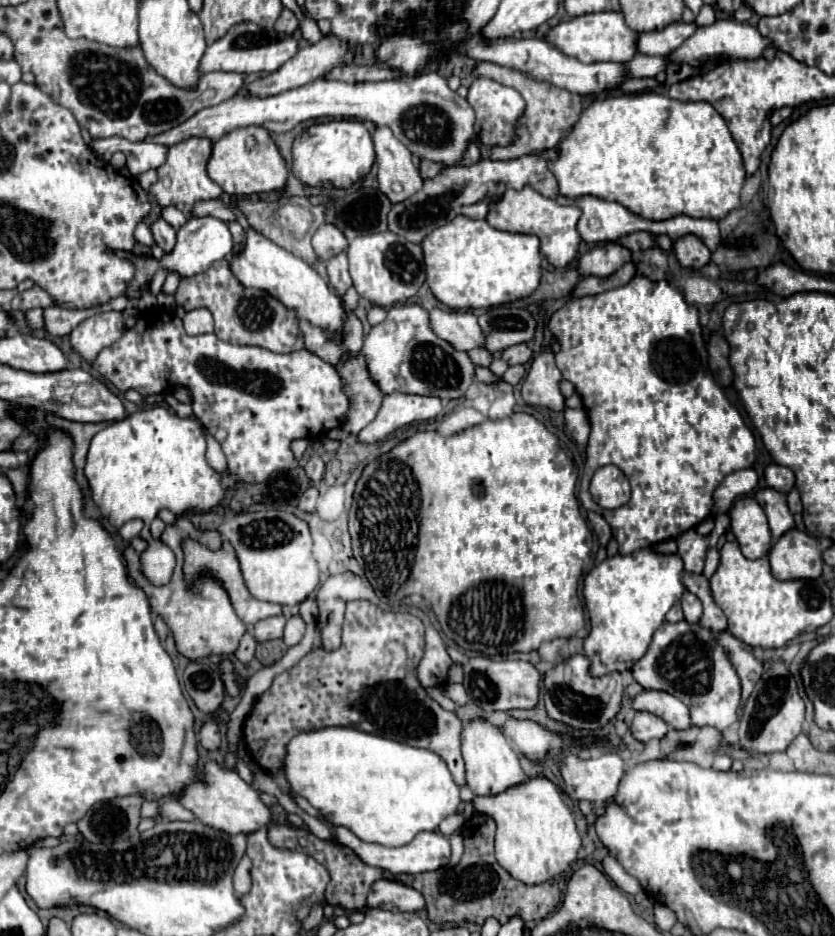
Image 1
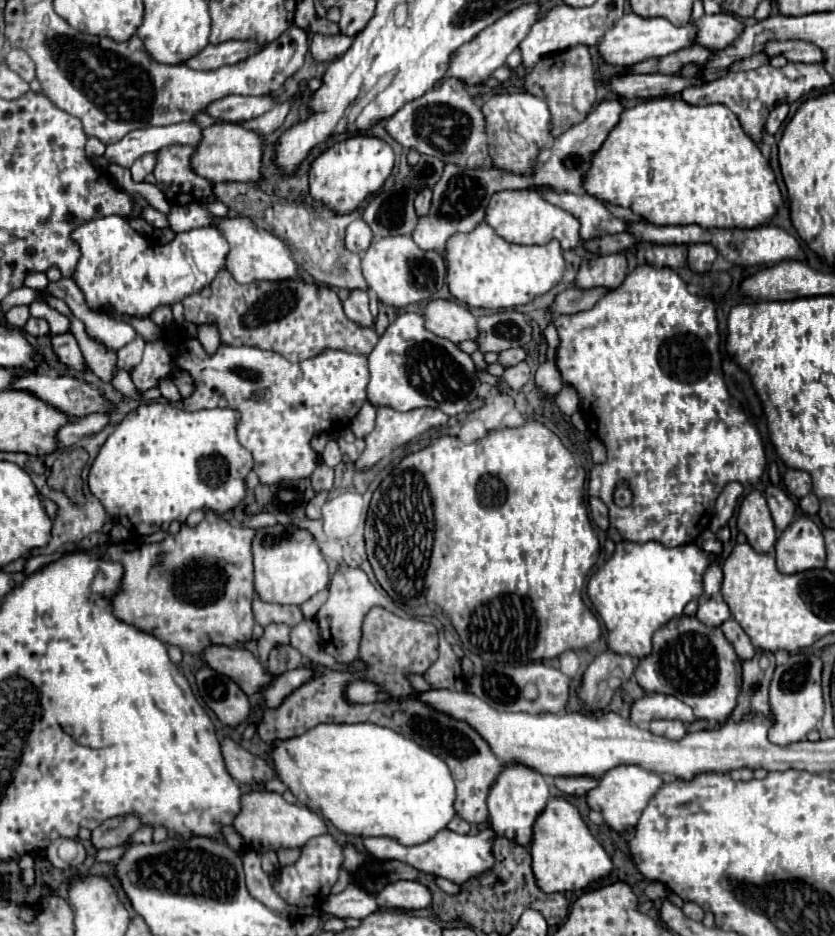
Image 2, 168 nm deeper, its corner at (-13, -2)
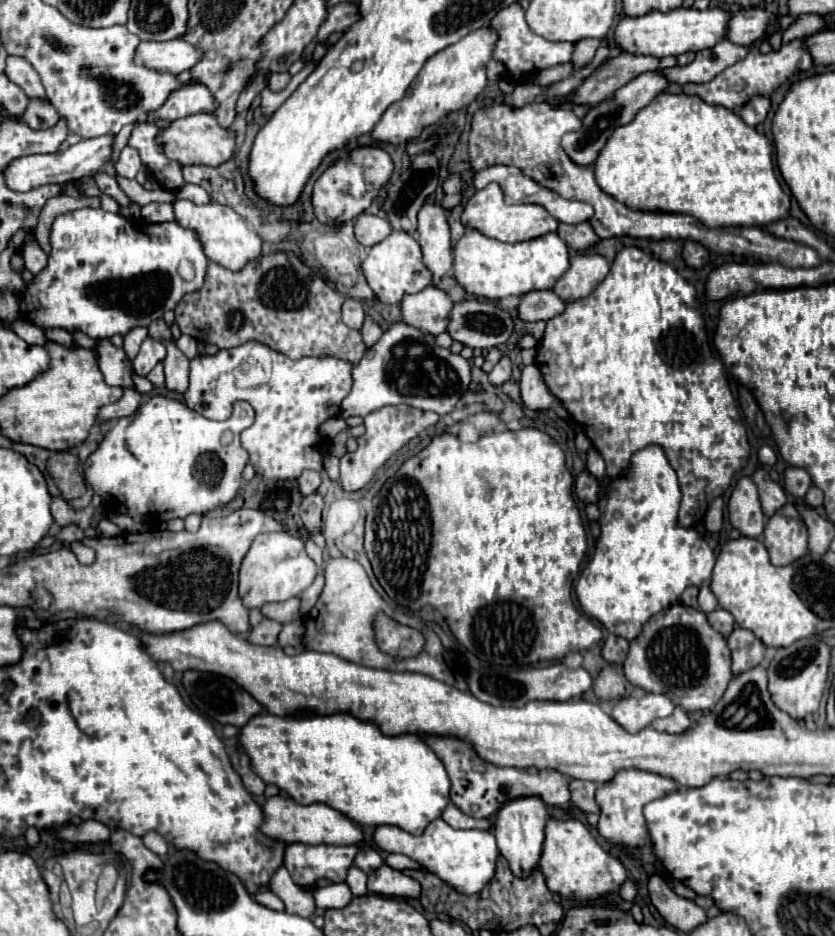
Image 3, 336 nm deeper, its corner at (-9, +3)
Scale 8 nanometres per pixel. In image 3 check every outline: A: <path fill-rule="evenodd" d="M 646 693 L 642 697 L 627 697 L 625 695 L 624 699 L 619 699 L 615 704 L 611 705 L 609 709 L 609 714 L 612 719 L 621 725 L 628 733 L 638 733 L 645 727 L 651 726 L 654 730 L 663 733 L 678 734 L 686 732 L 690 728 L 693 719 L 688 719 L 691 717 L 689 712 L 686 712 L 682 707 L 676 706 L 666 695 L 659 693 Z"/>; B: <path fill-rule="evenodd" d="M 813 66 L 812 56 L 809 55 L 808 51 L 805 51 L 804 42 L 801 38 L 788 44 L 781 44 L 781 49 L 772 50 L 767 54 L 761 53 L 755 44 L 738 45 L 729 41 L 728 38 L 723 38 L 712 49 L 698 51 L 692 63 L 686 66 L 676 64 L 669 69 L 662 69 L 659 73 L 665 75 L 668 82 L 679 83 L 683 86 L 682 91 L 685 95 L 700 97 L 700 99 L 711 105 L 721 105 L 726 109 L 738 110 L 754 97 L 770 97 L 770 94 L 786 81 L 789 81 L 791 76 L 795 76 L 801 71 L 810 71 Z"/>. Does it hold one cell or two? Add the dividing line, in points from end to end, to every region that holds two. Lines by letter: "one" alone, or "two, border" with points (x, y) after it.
A: two, border (677, 706), (667, 716), (655, 719), (651, 725)
B: two, border (756, 45), (740, 60), (727, 66), (710, 80), (696, 83), (686, 82), (682, 85)

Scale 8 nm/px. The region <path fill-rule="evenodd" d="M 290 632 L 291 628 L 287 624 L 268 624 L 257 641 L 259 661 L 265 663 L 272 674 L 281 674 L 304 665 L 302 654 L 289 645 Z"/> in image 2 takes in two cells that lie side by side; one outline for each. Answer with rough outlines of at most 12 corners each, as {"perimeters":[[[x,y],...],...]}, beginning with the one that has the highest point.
{"perimeters":[[[272,623],[257,641],[259,661],[275,646],[289,645],[291,628]],[[290,645],[275,646],[266,665],[276,675],[304,665]]]}

